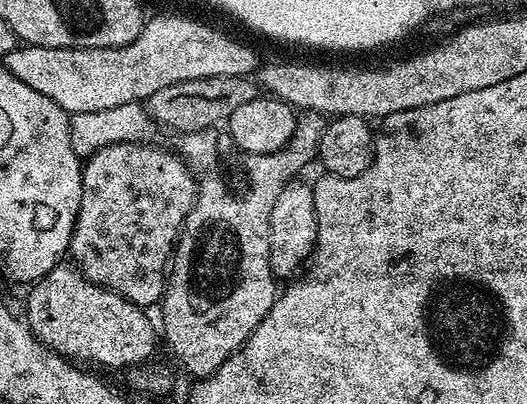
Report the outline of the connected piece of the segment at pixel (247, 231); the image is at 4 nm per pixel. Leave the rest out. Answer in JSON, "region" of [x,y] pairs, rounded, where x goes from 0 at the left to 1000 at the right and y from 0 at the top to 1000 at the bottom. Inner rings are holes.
{"region":[[[579,277],[575,287],[564,297],[558,314],[558,334],[546,349],[546,361],[541,369],[529,369],[520,379],[505,384],[469,381],[463,396],[463,431],[448,448],[448,468],[431,468],[414,441],[402,438],[410,433],[395,433],[389,448],[381,446],[376,458],[372,500],[364,505],[364,520],[353,532],[349,562],[342,572],[342,587],[334,597],[334,614],[326,621],[326,644],[323,649],[323,673],[315,688],[311,710],[311,733],[307,738],[307,757],[311,755],[311,814],[307,804],[307,844],[319,851],[319,864],[326,871],[324,891],[332,896],[343,916],[351,913],[357,923],[366,923],[366,936],[385,938],[395,933],[406,918],[414,918],[414,908],[421,908],[421,899],[429,899],[429,889],[436,889],[436,879],[444,879],[463,856],[467,839],[474,839],[474,829],[490,809],[490,800],[497,800],[497,790],[505,790],[505,780],[512,770],[512,760],[528,733],[528,688],[516,673],[512,661],[512,522],[520,522],[520,500],[528,495],[528,483],[539,468],[541,458],[548,455],[590,399],[602,396],[607,376],[607,347],[615,332],[619,300],[605,280]]]}

